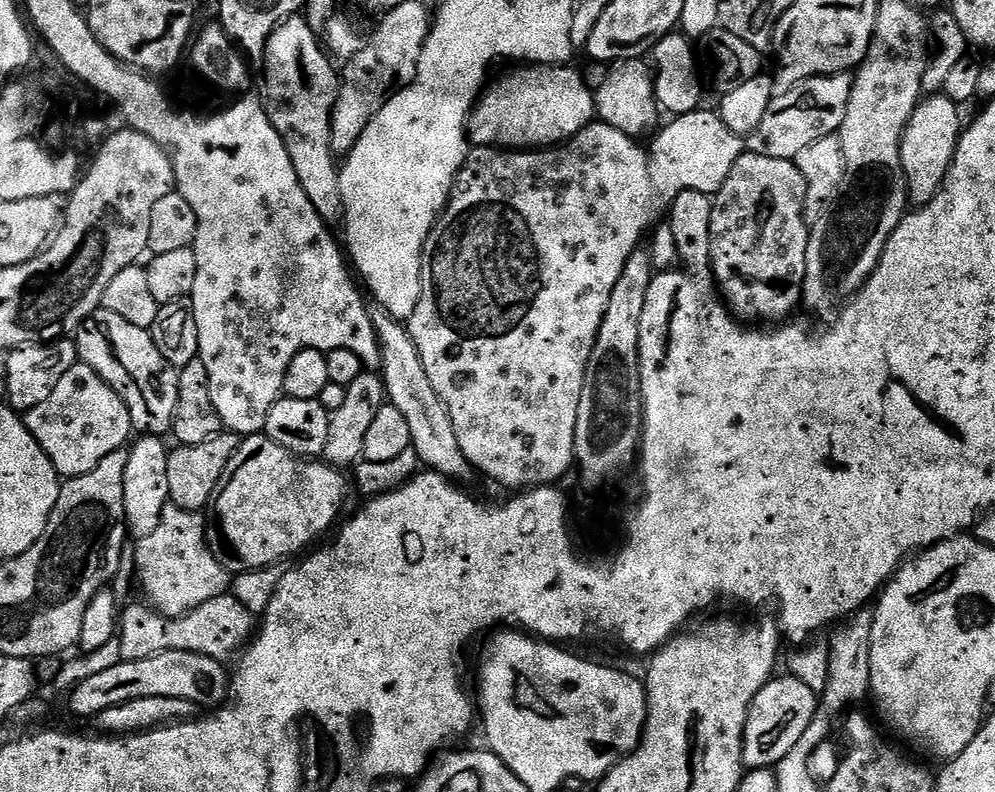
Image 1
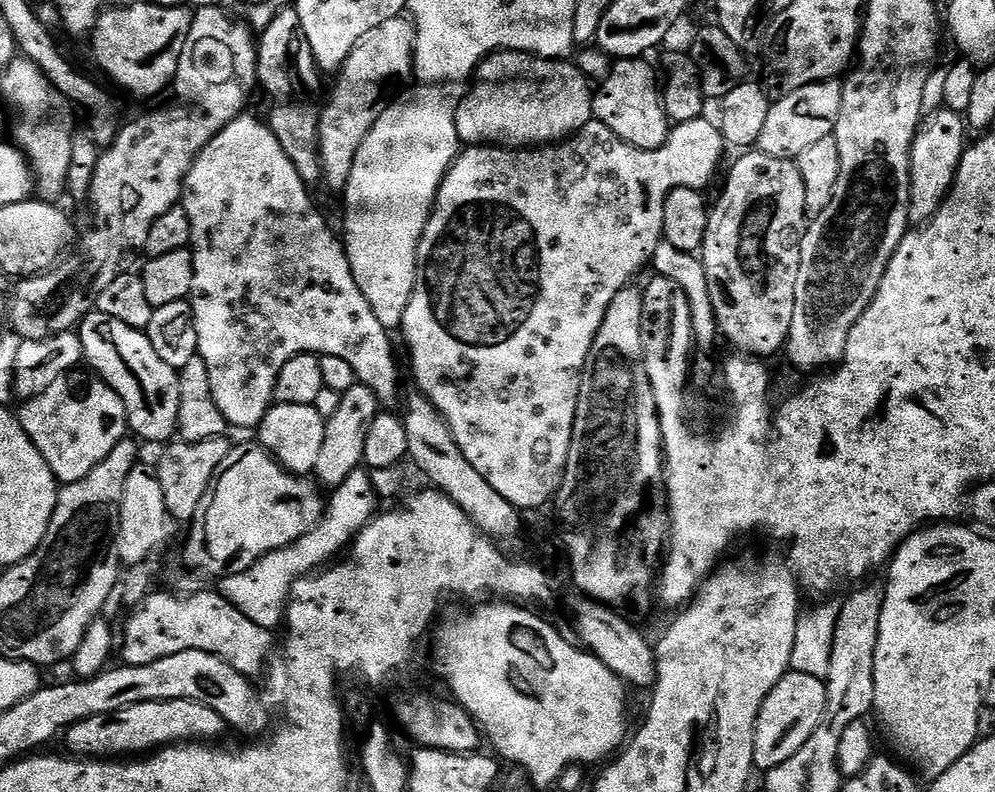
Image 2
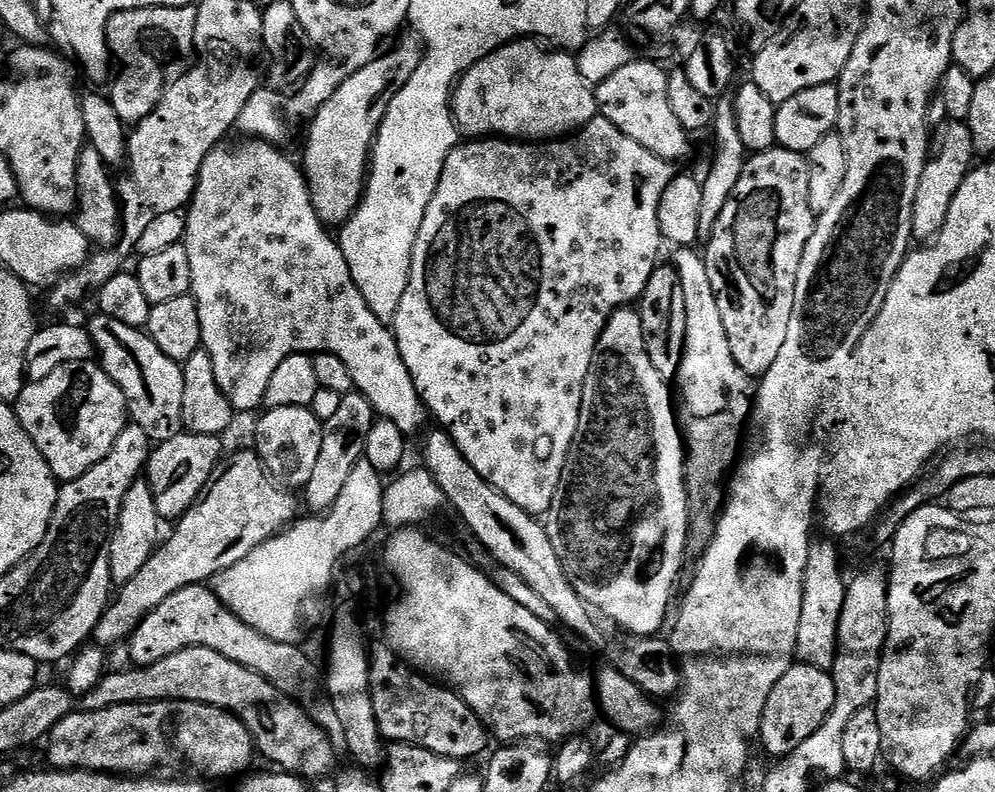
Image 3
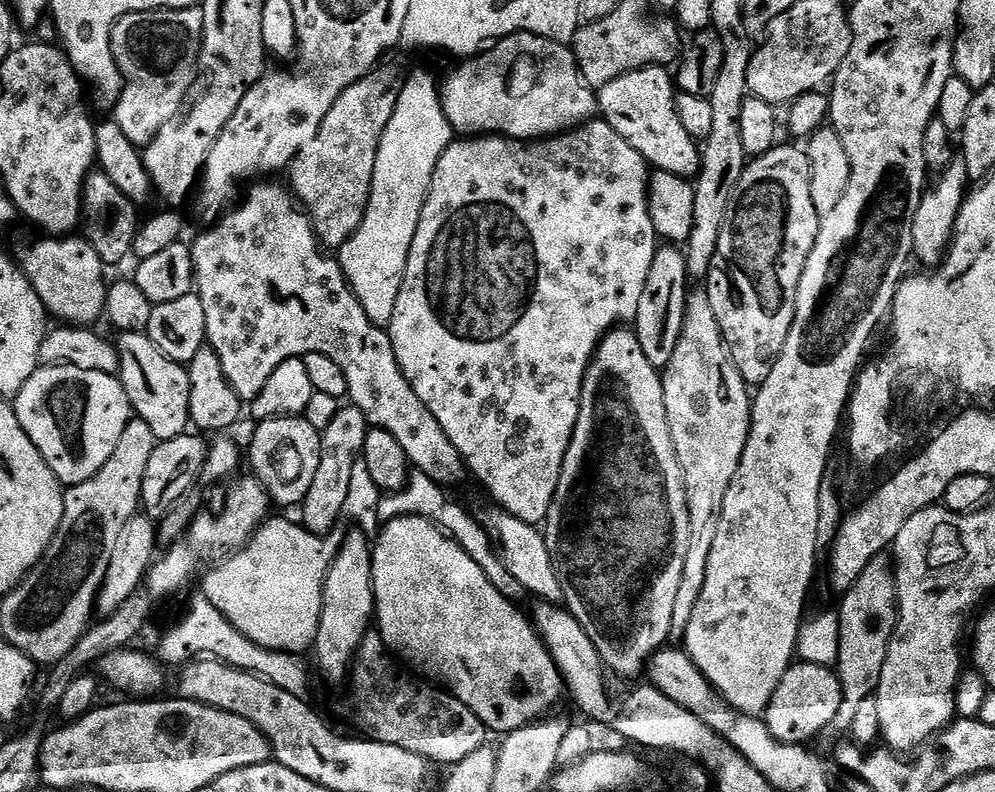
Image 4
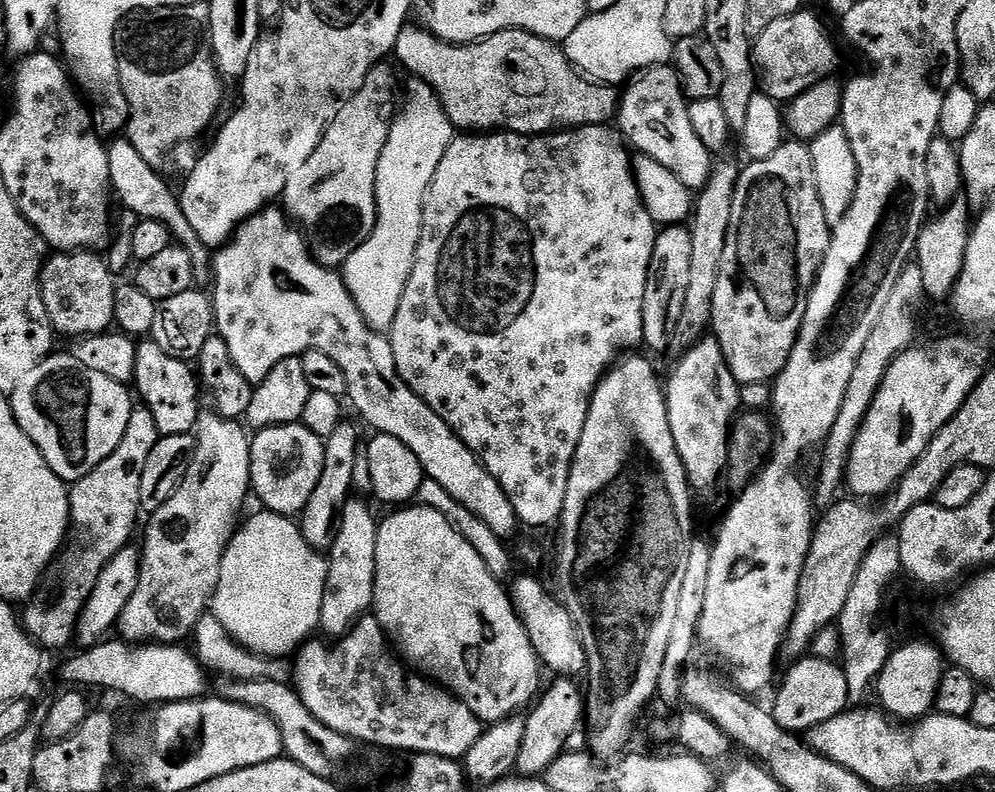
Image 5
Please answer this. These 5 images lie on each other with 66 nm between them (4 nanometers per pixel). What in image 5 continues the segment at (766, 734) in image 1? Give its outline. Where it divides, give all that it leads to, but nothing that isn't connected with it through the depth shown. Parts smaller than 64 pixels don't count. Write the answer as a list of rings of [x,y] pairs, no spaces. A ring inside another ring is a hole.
[[[801,658],[791,667],[780,684],[776,705],[771,705],[770,708],[778,726],[793,734],[807,734],[814,726],[834,718],[849,707],[846,674],[839,663],[817,658]]]

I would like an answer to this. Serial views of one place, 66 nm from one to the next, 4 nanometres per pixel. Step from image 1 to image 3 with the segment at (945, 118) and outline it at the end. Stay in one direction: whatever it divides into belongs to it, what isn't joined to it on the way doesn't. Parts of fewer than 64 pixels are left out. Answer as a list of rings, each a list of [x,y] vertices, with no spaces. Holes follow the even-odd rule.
[[[948,120],[935,129],[930,142],[930,155],[918,182],[918,194],[914,194],[912,235],[917,241],[931,241],[940,233],[946,222],[946,214],[950,214],[950,202],[954,194],[958,194],[958,186],[962,186],[973,164],[972,135],[965,121]]]

